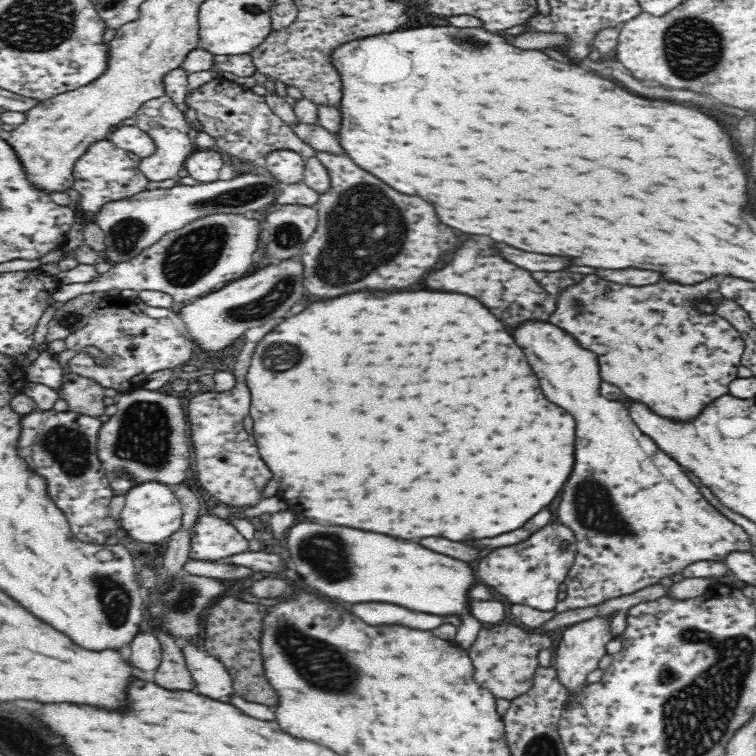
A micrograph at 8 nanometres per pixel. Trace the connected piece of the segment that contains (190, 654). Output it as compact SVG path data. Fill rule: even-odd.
M186 640L180 644L188 670L196 680L198 692L228 704L233 684L226 667L217 658L210 656L204 648L200 649L196 642Z

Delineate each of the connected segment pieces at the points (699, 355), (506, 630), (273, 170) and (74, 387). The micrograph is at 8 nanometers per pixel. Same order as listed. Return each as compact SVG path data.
M584 276L582 282L568 286L556 296L558 306L550 315L549 322L570 332L582 347L598 354L603 381L618 386L626 397L648 404L658 416L678 423L688 423L690 419L695 419L707 404L729 392L729 384L737 377L736 372L745 350L744 341L734 325L715 312L700 313L692 305L694 300L706 300L706 296L714 290L718 290L718 278L686 286L672 282L656 282L646 288L634 288L608 280L598 282L596 276Z
M494 624L496 628L481 630L474 644L467 649L474 663L474 680L487 688L495 697L510 702L527 693L533 685L538 665L538 652L552 648L548 635L527 632L512 624Z
M274 150L265 156L265 168L270 171L272 177L282 184L296 184L303 181L305 159L301 154L291 150Z
M66 349L54 355L56 361L62 364L64 374L62 386L57 390L59 398L66 400L72 412L99 417L104 414L104 387L94 379L82 377L70 370L69 363L74 352Z

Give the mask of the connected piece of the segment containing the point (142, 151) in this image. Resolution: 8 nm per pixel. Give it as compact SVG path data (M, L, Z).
M136 125L119 126L111 132L108 139L118 148L132 152L142 159L154 154L156 150L153 138Z

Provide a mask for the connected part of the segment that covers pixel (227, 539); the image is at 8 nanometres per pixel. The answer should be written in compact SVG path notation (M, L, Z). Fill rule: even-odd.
M202 515L193 526L190 559L218 561L248 551L248 540L222 517Z

